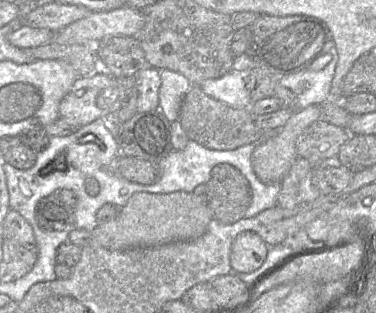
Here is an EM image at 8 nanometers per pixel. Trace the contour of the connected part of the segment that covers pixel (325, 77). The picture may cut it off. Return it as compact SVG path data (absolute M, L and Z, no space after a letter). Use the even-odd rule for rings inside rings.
M333 52L329 64L320 71L308 69L282 77L280 84L289 89L296 97L294 111L303 110L310 105L321 105L330 99L330 89L338 58Z

